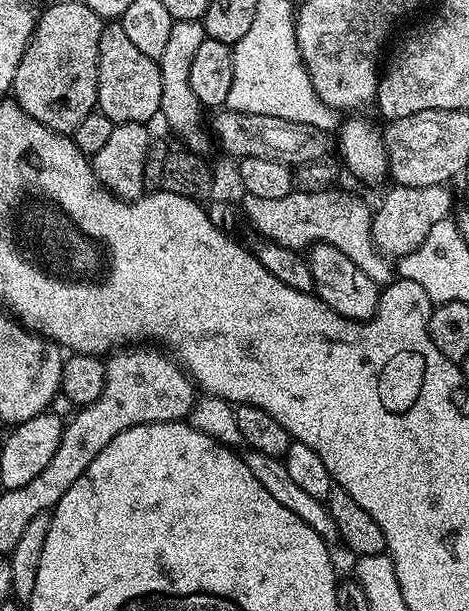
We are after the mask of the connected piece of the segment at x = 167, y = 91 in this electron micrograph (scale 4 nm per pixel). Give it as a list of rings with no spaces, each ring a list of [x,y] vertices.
[[[177,19],[173,25],[173,30],[169,32],[169,41],[166,43],[164,51],[161,52],[161,57],[157,60],[159,72],[161,73],[161,105],[159,109],[162,118],[167,118],[168,125],[187,142],[184,144],[196,153],[206,152],[205,149],[207,147],[207,139],[209,143],[209,135],[205,130],[205,119],[203,123],[205,108],[199,103],[196,94],[193,93],[192,86],[189,85],[189,68],[193,66],[193,56],[196,55],[201,41],[205,41],[206,39],[208,39],[208,37],[200,20]]]

